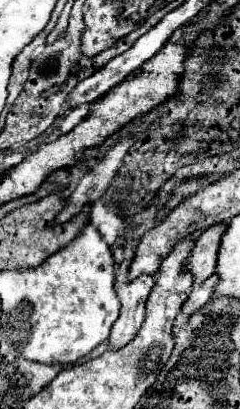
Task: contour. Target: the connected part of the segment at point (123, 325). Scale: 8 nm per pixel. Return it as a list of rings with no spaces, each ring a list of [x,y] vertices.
[[[128,232],[126,236],[126,244],[124,244],[124,256],[126,260],[122,262],[118,274],[116,274],[116,292],[120,298],[120,318],[114,322],[110,338],[108,338],[108,350],[118,350],[122,346],[126,346],[128,342],[134,340],[136,332],[140,330],[142,322],[144,322],[144,306],[148,300],[148,294],[154,286],[154,278],[152,276],[140,276],[132,282],[126,280],[128,276],[128,266],[130,260],[134,256],[138,240],[132,238],[132,232]]]

